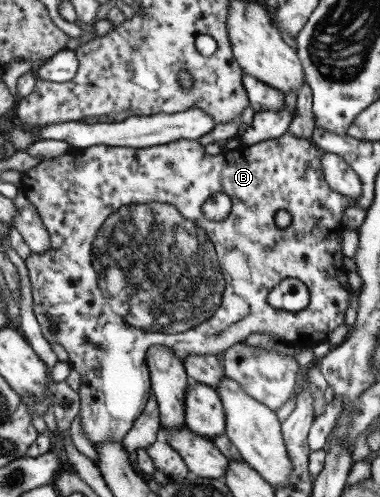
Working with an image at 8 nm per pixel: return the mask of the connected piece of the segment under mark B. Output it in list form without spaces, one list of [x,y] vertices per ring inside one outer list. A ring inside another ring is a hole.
[[[287,133],[261,141],[255,145],[238,147],[235,149],[222,149],[217,155],[205,153],[201,144],[195,140],[179,139],[164,145],[142,147],[115,147],[93,145],[85,149],[69,147],[64,154],[56,158],[41,160],[29,170],[22,172],[22,177],[17,182],[19,192],[24,193],[25,199],[37,211],[42,224],[49,234],[50,248],[44,253],[31,252],[24,261],[30,281],[32,293],[32,310],[40,327],[41,336],[49,343],[59,344],[68,355],[68,366],[75,369],[80,375],[79,387],[76,389],[80,397],[79,417],[81,429],[86,440],[94,445],[99,442],[120,442],[126,431],[141,410],[145,407],[150,391],[150,378],[146,368],[146,351],[155,345],[169,348],[181,361],[186,355],[212,355],[220,357],[231,345],[244,342],[248,335],[256,331],[264,331],[276,341],[297,348],[314,348],[326,341],[328,335],[343,322],[345,309],[349,303],[349,296],[357,294],[349,288],[346,270],[343,268],[341,249],[342,230],[341,217],[343,210],[353,204],[343,195],[331,191],[324,180],[319,156],[322,150],[317,149],[309,140],[295,138]],[[210,192],[220,192],[227,195],[230,200],[230,211],[225,219],[211,221],[203,217],[201,207],[209,198]],[[285,210],[291,215],[291,223],[281,228],[273,221],[275,211]],[[285,278],[298,279],[305,285],[309,292],[307,305],[296,312],[288,312],[269,305],[267,294],[280,281]],[[48,319],[55,323],[56,330],[52,332],[48,327]]]

